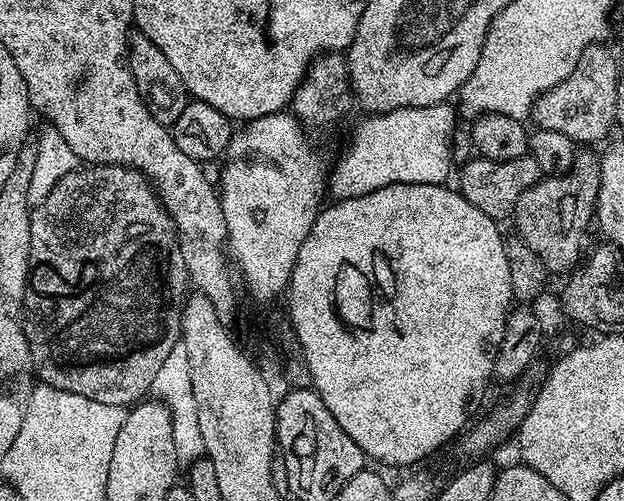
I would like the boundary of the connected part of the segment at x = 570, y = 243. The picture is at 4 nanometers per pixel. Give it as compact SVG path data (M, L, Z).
M577 152L576 162L565 173L548 175L526 190L518 199L514 222L519 240L524 241L549 274L572 273L581 264L580 248L588 233L588 224L597 216L600 187L600 158L596 153Z

